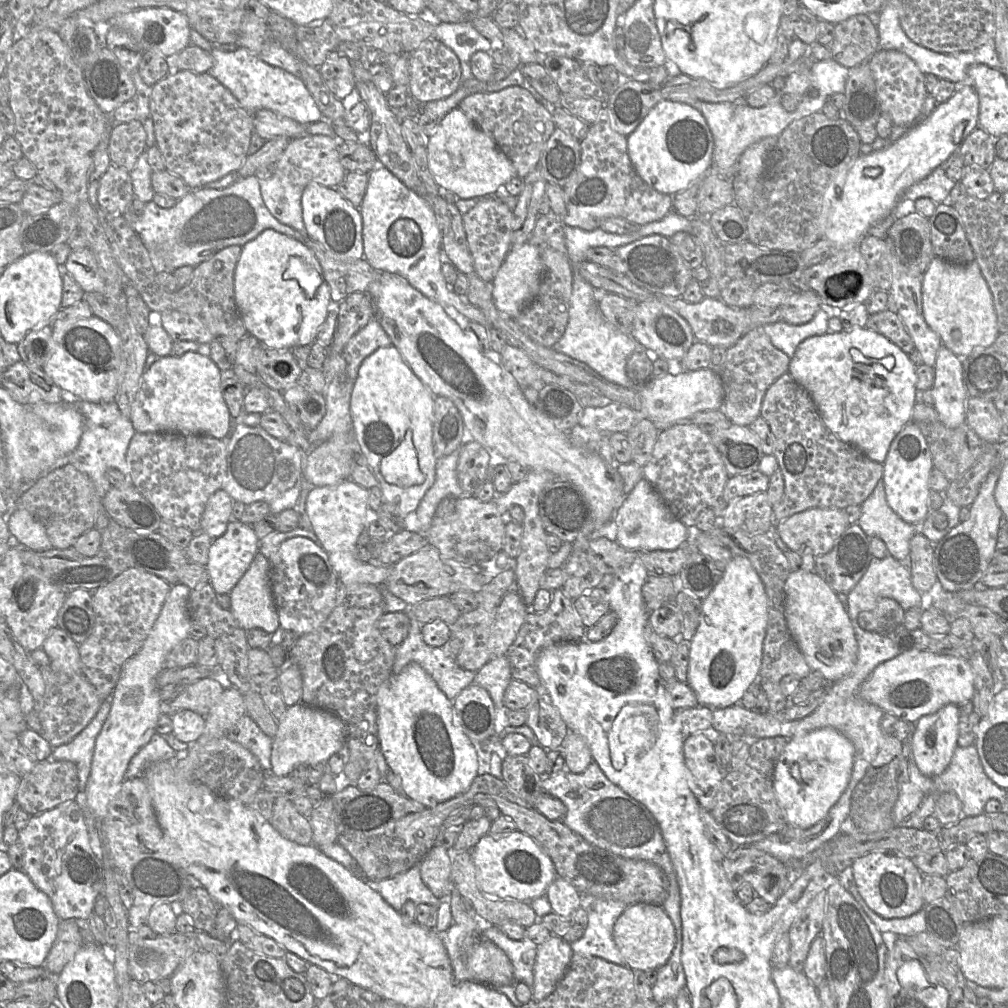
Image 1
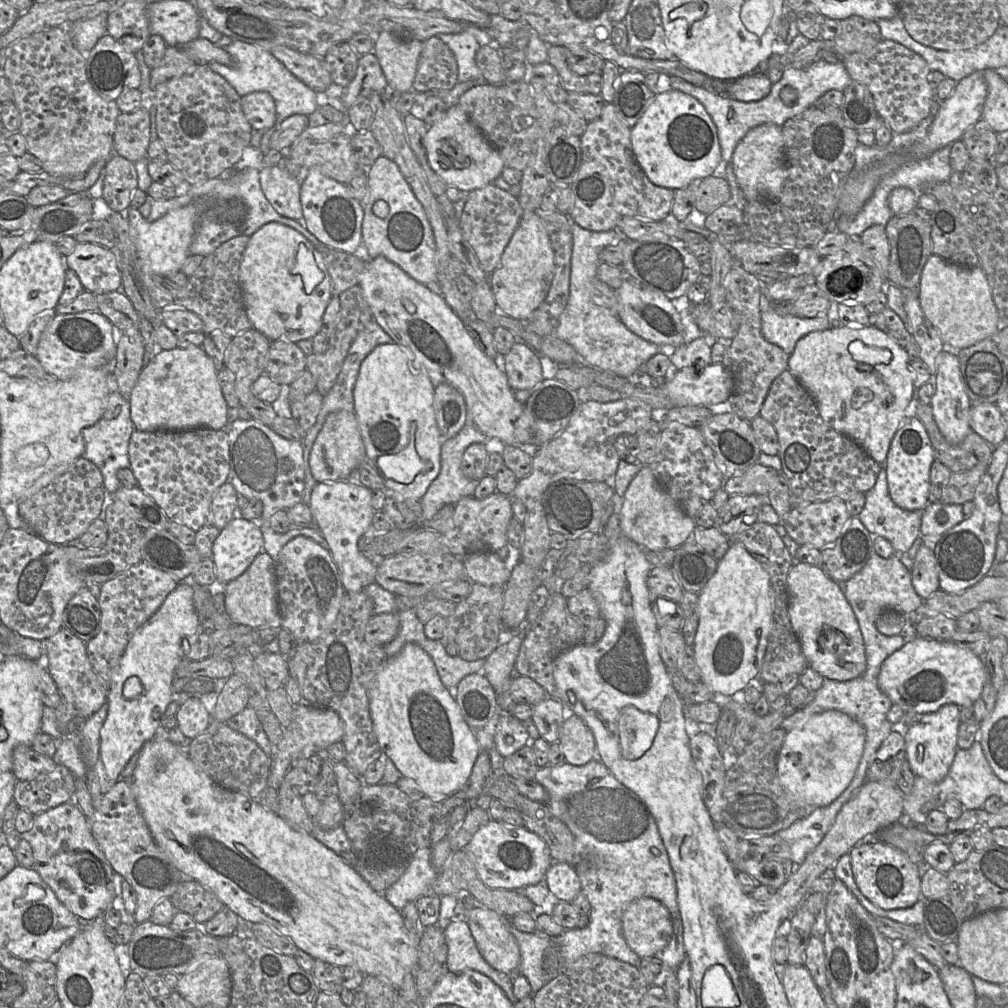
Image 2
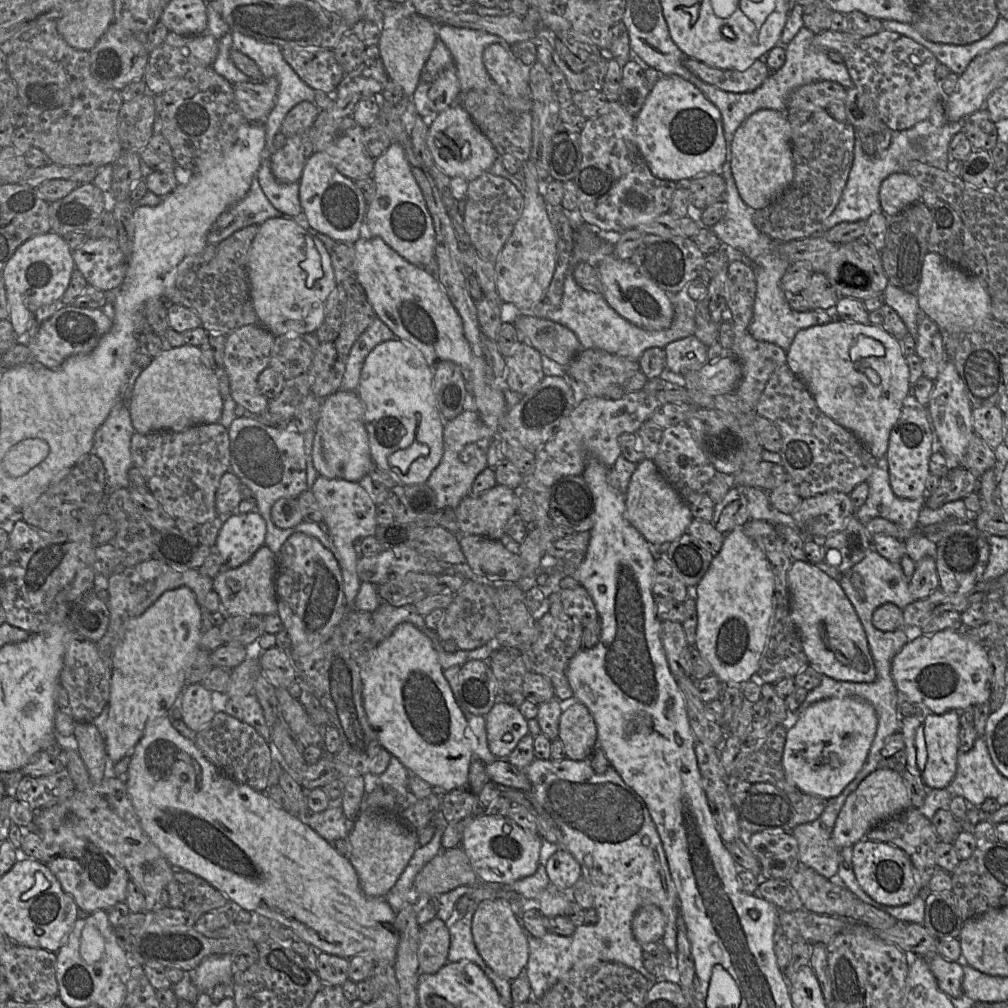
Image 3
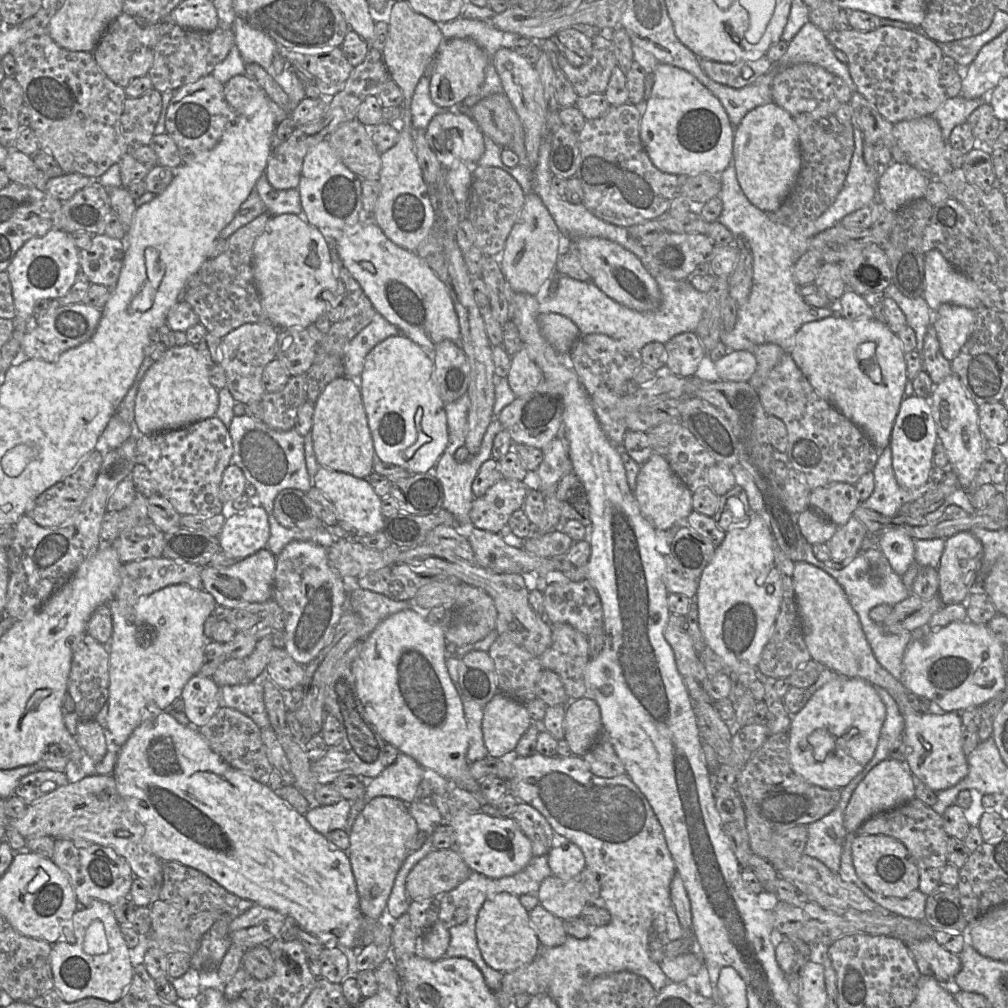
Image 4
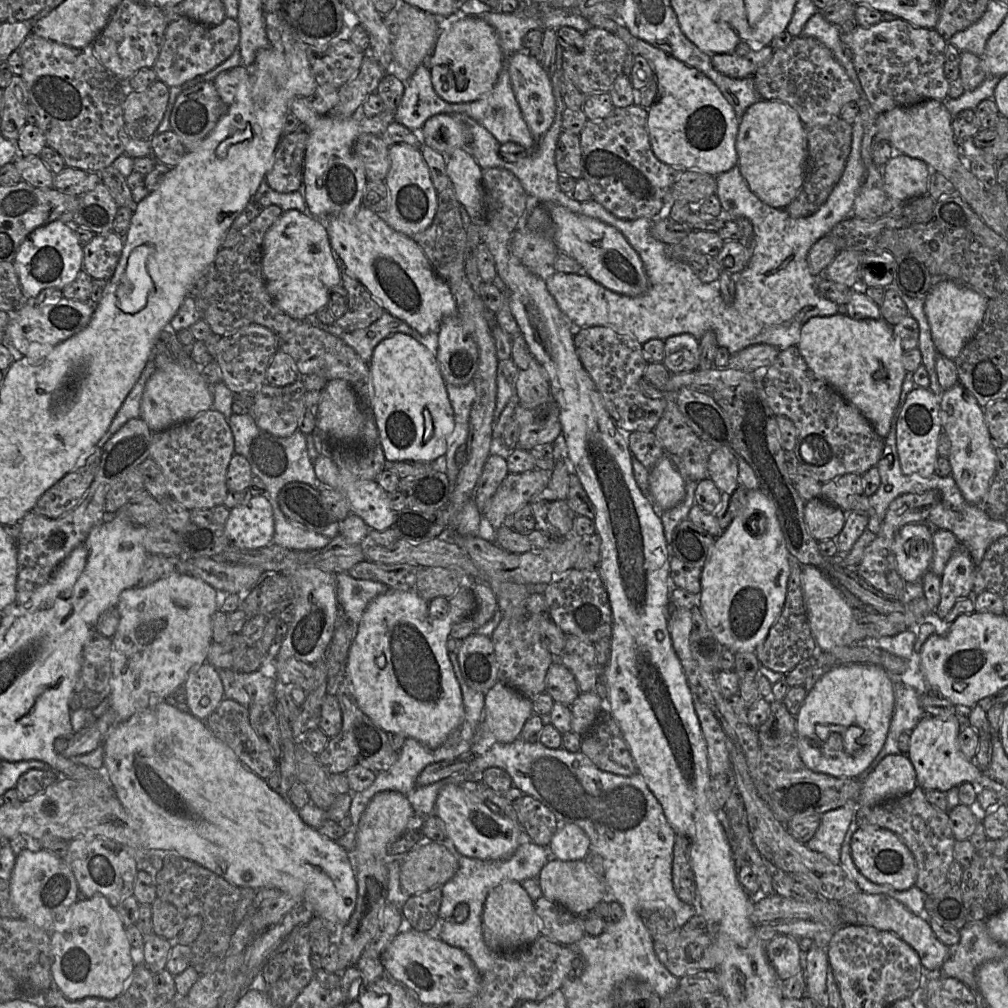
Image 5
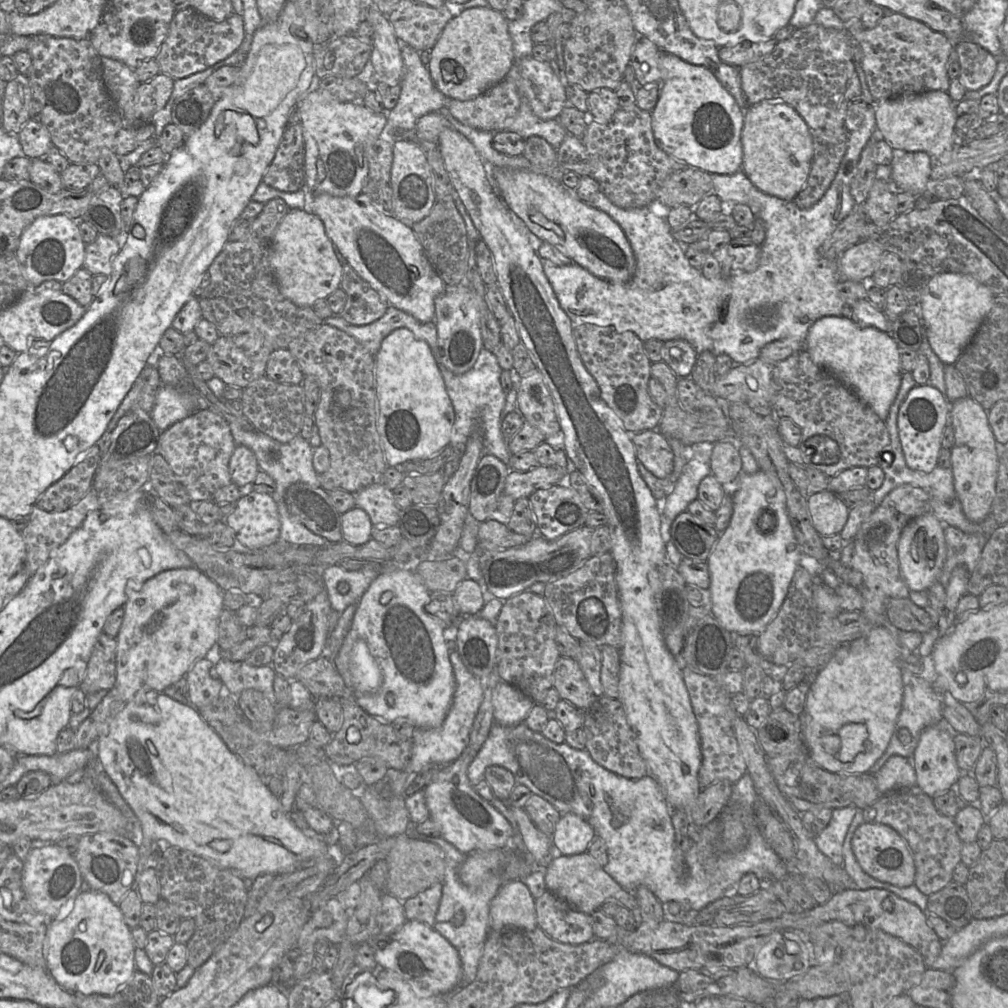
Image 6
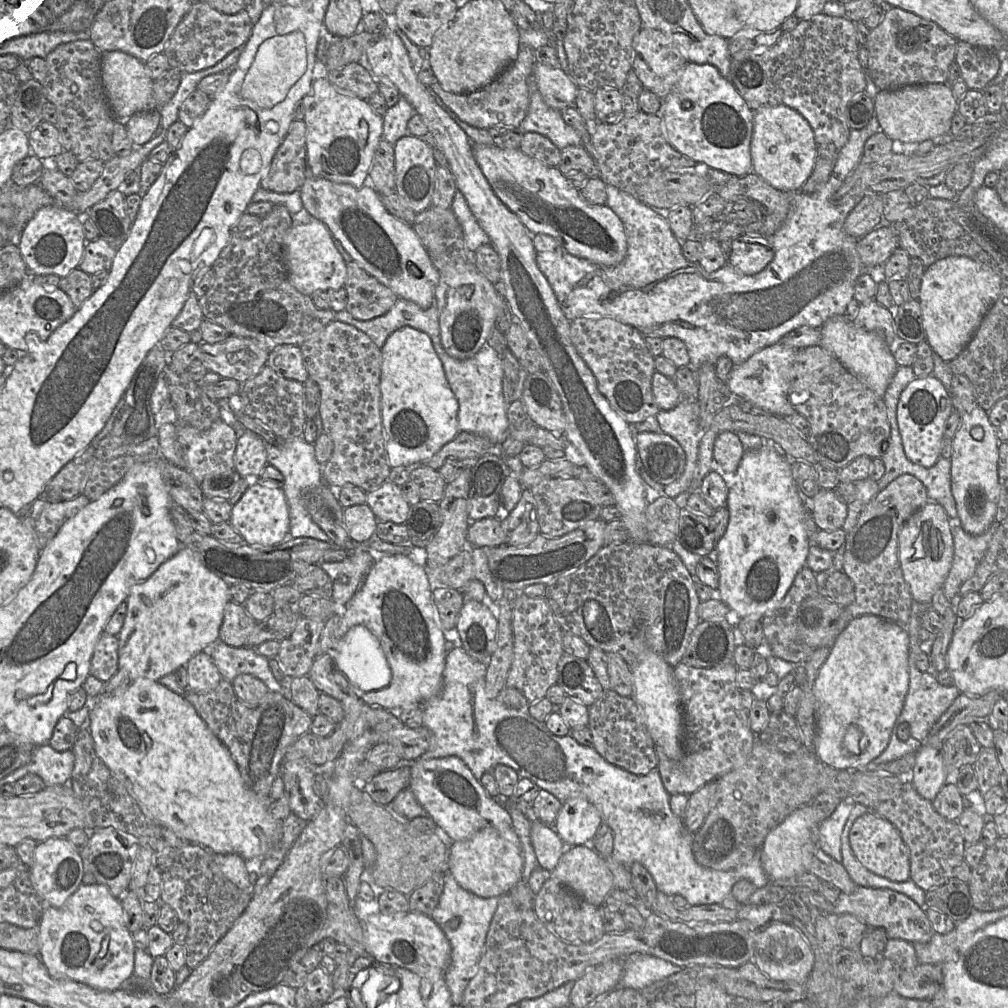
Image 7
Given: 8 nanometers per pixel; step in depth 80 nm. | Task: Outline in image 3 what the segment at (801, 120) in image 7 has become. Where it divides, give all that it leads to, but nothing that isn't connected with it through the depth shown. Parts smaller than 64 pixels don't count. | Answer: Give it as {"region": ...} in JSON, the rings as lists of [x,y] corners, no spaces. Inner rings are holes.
{"region":[[[761,110],[749,116],[732,140],[731,166],[738,191],[747,206],[761,210],[780,197],[794,177],[792,130],[786,113]]]}

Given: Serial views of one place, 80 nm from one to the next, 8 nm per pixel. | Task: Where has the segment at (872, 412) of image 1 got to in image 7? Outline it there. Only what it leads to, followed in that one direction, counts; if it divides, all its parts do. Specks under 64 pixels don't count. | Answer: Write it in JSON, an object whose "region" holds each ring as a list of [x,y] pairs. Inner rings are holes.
{"region":[[[833,317],[827,320],[820,329],[819,345],[838,359],[847,371],[857,377],[878,397],[884,398],[898,368],[893,353],[885,340],[876,332],[855,327],[853,321],[844,317]]]}

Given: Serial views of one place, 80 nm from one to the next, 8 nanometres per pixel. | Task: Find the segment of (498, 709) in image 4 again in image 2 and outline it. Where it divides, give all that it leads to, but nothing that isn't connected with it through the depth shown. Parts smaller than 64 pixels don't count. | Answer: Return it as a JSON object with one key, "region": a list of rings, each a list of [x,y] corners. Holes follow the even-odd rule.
{"region":[[[501,712],[496,725],[494,743],[498,753],[506,758],[524,747],[529,739],[529,734],[522,722],[509,713]],[[507,736],[514,738],[513,743],[506,743]]]}

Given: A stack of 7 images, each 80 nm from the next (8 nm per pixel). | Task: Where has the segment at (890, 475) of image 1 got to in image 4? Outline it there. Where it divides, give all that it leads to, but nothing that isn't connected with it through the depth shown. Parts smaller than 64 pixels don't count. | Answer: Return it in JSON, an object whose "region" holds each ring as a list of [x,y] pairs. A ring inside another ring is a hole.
{"region":[[[914,394],[904,399],[896,416],[889,443],[894,475],[901,487],[915,489],[928,482],[933,468],[932,457],[936,441],[937,432],[930,400]]]}

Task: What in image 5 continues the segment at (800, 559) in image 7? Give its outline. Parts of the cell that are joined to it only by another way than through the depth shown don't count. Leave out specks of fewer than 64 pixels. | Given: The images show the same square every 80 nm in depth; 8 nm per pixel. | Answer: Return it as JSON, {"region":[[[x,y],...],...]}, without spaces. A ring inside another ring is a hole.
{"region":[[[760,489],[748,490],[740,512],[711,547],[700,580],[700,609],[706,624],[715,638],[733,653],[755,652],[781,614],[790,575],[788,558],[789,551],[773,500]]]}

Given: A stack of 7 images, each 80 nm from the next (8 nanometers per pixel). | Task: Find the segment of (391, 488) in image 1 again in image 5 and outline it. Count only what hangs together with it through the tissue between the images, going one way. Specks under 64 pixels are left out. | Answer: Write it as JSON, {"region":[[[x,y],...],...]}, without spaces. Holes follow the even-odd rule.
{"region":[[[394,333],[374,349],[369,362],[370,407],[387,461],[434,462],[446,453],[454,412],[436,355],[404,333]]]}

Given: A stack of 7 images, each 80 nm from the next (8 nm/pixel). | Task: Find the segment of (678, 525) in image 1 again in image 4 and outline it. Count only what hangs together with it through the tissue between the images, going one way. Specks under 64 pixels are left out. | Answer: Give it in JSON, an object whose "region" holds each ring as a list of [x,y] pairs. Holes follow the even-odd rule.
{"region":[[[653,453],[641,465],[633,492],[642,514],[648,518],[658,530],[667,530],[679,520],[687,519],[692,508],[693,493],[673,472],[665,456]]]}

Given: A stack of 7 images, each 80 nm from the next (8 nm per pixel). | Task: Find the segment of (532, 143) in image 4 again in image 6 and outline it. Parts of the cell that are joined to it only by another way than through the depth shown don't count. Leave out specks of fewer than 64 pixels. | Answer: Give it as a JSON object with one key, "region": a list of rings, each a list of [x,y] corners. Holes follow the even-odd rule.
{"region":[[[530,56],[516,60],[519,64],[519,93],[525,97],[536,116],[543,120],[555,119],[568,105],[566,83],[557,76],[548,63],[538,61]]]}

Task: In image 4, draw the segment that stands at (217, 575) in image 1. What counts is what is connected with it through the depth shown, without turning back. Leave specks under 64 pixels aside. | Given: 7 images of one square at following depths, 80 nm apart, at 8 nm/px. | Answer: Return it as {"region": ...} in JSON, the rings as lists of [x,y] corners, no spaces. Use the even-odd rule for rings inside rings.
{"region":[[[253,504],[241,512],[232,512],[230,507],[222,511],[226,521],[218,536],[220,550],[236,561],[244,559],[261,549],[267,548],[270,537],[270,525],[265,509],[259,504]]]}

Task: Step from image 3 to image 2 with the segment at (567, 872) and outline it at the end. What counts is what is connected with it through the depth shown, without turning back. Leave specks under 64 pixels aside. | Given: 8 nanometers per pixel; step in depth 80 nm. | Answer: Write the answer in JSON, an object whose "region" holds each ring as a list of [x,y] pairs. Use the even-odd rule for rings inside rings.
{"region":[[[552,862],[546,871],[545,878],[549,892],[560,901],[572,902],[581,891],[575,868],[567,863]]]}

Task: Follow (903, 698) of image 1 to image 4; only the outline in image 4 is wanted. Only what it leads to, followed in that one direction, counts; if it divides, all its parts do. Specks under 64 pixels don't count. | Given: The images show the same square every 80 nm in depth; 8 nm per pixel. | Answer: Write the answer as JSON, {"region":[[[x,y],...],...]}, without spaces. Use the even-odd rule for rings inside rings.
{"region":[[[968,620],[954,621],[938,632],[923,636],[906,650],[899,681],[910,692],[935,702],[944,712],[983,706],[1006,687],[1005,649],[990,632],[987,624],[974,624]]]}

